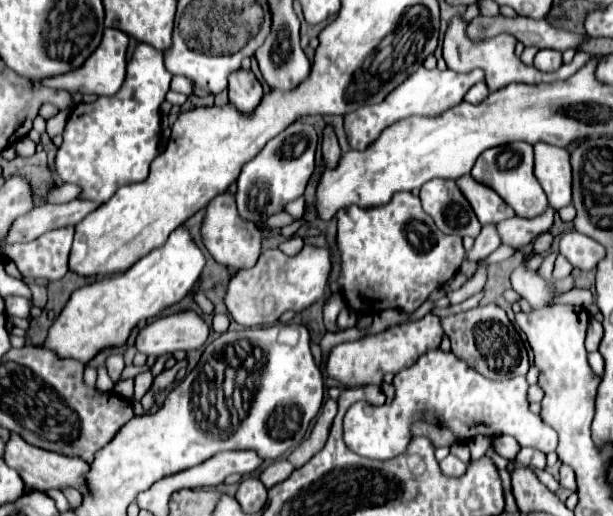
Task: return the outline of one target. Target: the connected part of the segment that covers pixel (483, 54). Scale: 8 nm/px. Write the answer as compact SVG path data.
M455 16L449 24L449 30L445 34L445 40L443 40L443 58L447 62L447 66L455 72L471 72L475 68L483 70L485 72L485 80L487 80L487 88L489 92L495 92L511 82L523 82L523 84L539 84L539 82L555 82L555 80L567 80L569 76L573 76L589 58L593 58L591 54L585 54L585 52L577 52L575 58L569 62L569 64L561 64L559 70L555 70L553 74L551 72L543 72L537 70L535 66L525 66L517 56L515 56L515 38L509 36L509 34L501 34L499 38L491 38L491 40L485 40L485 42L479 42L479 44L473 44L467 36L465 36L465 28L467 28L467 22L461 20L461 16Z

